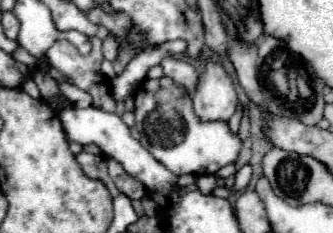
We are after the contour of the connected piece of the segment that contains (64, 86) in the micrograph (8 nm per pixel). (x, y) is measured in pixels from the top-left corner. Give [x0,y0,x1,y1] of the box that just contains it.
[56,81,92,107]

